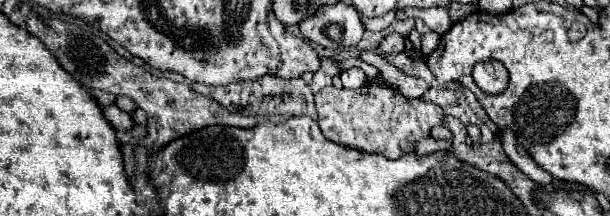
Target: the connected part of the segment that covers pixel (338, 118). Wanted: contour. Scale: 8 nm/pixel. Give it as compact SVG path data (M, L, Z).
M367 84L357 90L327 86L315 94L315 104L319 112L317 122L329 140L387 158L401 158L403 154L413 152L415 144L427 138L429 130L441 126L443 120L443 110L437 104L421 98L407 100L397 90L381 84Z

